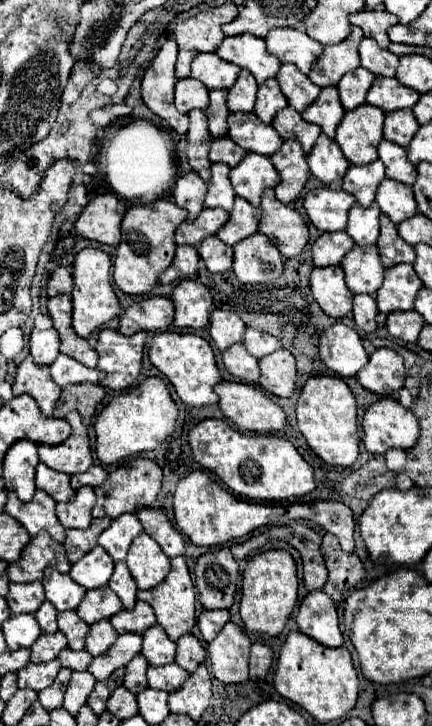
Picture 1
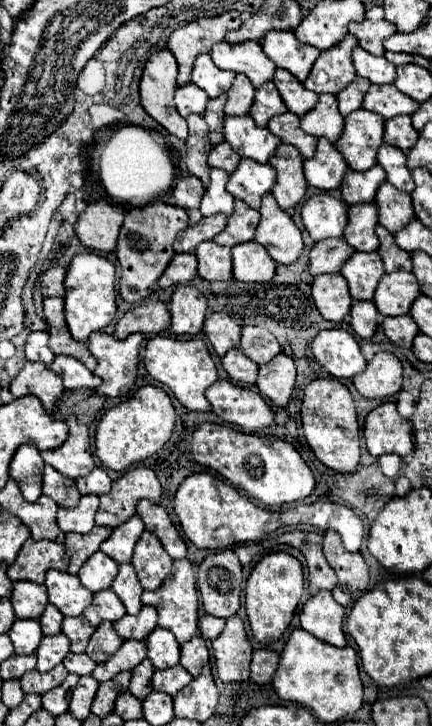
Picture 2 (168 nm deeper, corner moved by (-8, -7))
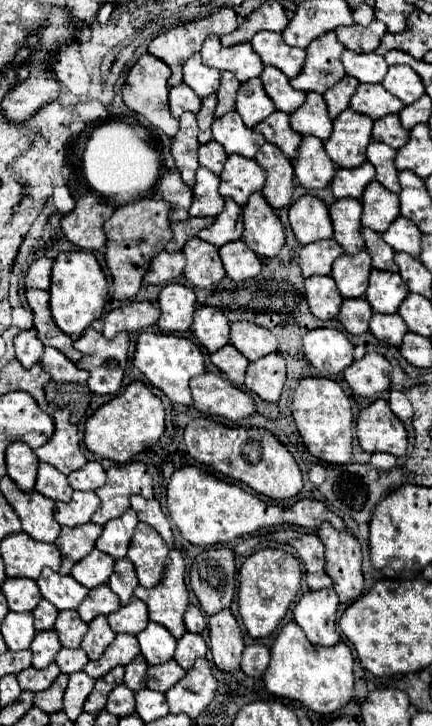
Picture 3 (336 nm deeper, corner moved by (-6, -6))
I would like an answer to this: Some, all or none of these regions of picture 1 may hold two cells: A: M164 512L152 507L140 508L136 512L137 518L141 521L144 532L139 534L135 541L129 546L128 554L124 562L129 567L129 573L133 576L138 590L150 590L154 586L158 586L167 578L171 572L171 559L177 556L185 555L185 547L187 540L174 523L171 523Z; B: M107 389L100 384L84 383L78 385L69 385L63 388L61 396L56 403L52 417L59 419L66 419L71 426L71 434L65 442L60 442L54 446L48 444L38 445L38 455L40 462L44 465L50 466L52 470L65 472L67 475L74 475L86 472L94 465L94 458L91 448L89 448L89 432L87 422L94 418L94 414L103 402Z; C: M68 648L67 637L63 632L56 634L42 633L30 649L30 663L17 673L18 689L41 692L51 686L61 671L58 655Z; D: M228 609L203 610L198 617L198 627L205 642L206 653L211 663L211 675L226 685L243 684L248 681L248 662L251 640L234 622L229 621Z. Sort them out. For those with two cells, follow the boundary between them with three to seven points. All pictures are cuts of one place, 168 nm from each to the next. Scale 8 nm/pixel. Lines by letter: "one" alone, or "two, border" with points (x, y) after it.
A: two, border (144, 530), (158, 545), (170, 559)
B: two, border (66, 418), (65, 416), (71, 410), (76, 410), (86, 420)
C: two, border (57, 659), (51, 659), (42, 663), (30, 663)
D: two, border (230, 621), (211, 641), (205, 644)

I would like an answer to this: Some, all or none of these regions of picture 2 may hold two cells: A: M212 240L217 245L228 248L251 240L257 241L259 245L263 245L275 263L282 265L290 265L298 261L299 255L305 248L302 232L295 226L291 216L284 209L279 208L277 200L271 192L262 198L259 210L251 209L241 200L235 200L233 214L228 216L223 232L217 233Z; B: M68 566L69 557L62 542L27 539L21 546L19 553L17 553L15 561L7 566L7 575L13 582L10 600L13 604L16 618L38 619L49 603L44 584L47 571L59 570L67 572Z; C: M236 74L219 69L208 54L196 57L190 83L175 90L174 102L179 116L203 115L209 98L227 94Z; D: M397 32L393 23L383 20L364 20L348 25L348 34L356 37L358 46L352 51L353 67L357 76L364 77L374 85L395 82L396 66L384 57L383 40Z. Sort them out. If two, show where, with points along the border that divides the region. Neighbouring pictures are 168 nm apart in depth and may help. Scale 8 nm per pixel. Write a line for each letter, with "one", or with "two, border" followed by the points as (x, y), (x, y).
A: two, border (258, 210), (259, 220), (254, 231), (254, 239)
B: two, border (13, 582), (17, 580), (30, 580), (43, 584)
C: two, border (190, 81), (200, 88), (210, 97)
D: two, border (357, 46), (372, 54), (383, 56)

